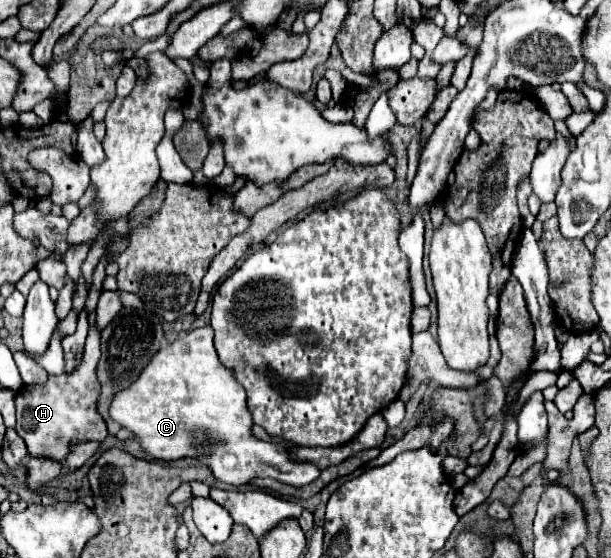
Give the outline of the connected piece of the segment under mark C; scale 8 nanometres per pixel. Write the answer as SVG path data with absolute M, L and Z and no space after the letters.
M210 326L196 328L196 330L192 330L192 332L180 334L180 336L178 336L172 344L164 346L162 350L158 350L158 354L156 354L156 356L148 362L146 370L142 370L142 374L140 374L138 382L134 382L134 386L130 386L128 390L122 390L122 392L118 392L118 394L114 396L112 406L110 406L110 416L112 416L118 424L122 424L124 428L132 430L132 432L140 438L142 448L144 448L144 450L146 450L152 458L158 458L158 460L194 458L194 460L198 460L200 464L208 466L208 468L212 470L212 474L214 474L214 478L216 478L216 480L226 482L226 484L230 484L230 486L246 486L246 484L250 484L250 480L254 480L254 478L267 477L274 478L274 480L280 480L280 482L286 482L286 484L292 484L292 486L306 486L306 484L314 482L314 480L320 476L320 468L318 468L316 464L312 464L312 462L300 462L300 460L294 460L294 458L290 458L288 450L286 450L282 444L262 442L262 440L258 440L258 438L252 434L252 424L254 424L254 422L252 422L252 414L250 414L250 410L248 410L248 406L246 406L246 392L244 392L244 390L242 390L242 386L236 382L234 372L232 372L230 368L226 368L226 366L218 360L218 354L216 354L214 344L212 344L212 336L214 336L214 332L212 332L212 328L210 328Z

